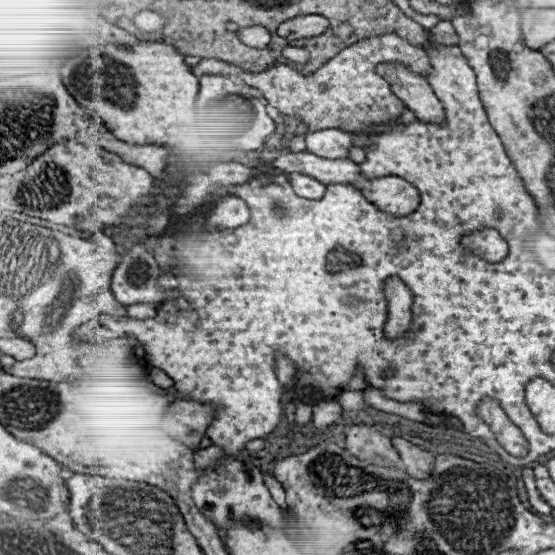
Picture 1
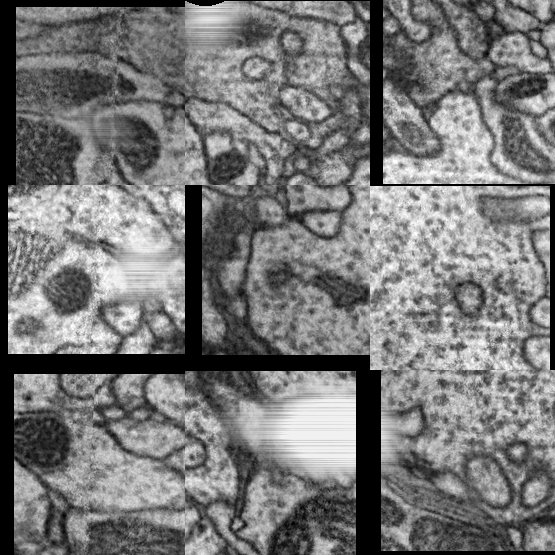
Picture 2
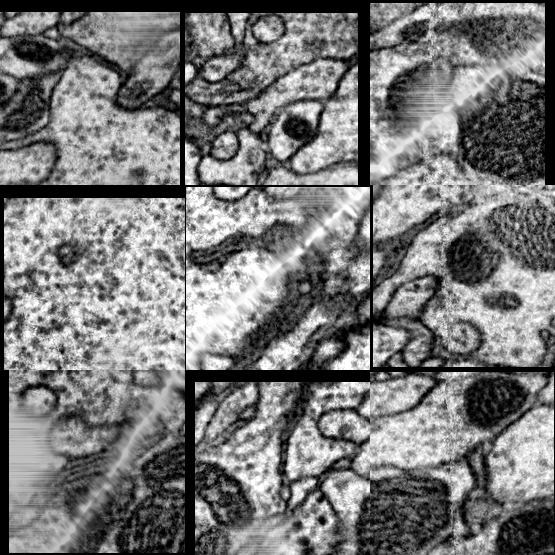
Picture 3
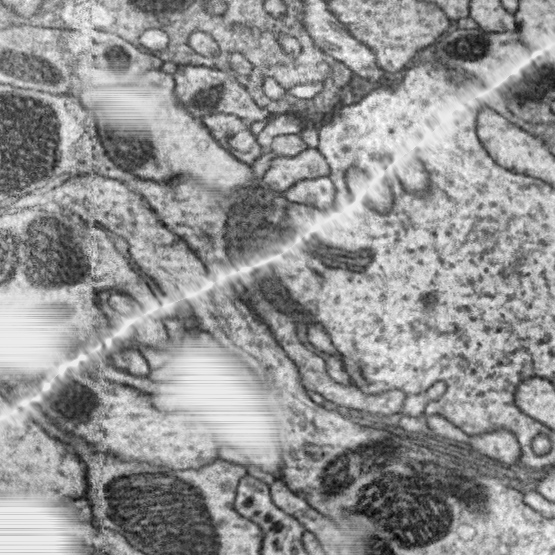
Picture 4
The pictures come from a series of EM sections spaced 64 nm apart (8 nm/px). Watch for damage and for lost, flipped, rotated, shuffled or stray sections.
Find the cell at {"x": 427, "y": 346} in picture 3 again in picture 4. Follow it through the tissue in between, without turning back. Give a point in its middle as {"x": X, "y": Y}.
{"x": 130, "y": 361}

